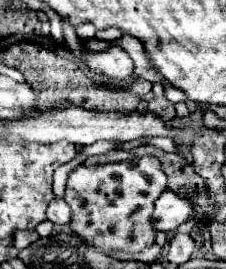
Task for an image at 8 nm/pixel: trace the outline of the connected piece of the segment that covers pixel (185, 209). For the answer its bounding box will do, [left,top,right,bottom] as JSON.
[151,191,193,233]

